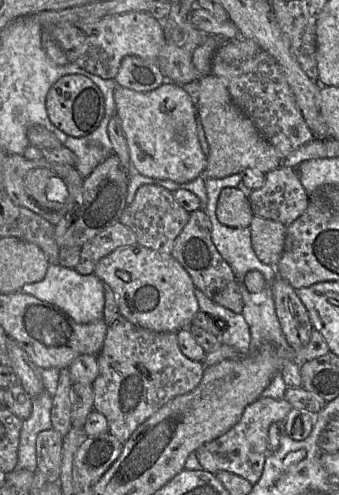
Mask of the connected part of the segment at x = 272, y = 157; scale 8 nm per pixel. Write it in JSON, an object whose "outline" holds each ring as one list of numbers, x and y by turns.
{"outline":[[214,74,202,76,199,84,198,112,209,145,203,176,220,179,246,169,264,174,281,166,282,158,260,134,252,120,233,102,222,79]]}

